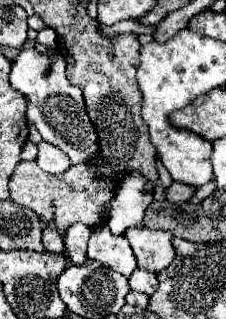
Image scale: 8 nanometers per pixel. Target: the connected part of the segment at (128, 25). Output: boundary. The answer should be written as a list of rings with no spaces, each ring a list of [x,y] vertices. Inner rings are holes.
[[[120,21],[112,27],[106,27],[102,25],[102,33],[104,35],[120,35],[120,33],[154,33],[156,31],[156,25],[142,25],[140,21]]]

